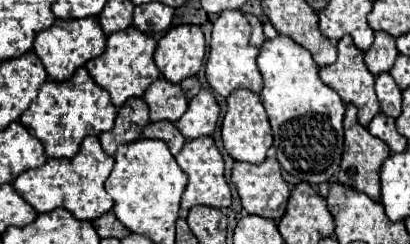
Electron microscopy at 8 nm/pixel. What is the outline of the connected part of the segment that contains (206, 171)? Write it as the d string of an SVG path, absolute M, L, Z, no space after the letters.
M200 137L200 139L186 141L182 151L176 155L176 161L182 167L182 171L188 175L188 185L182 195L182 203L180 203L182 217L186 217L188 209L194 205L208 205L208 207L216 207L216 209L230 207L232 193L230 193L230 187L224 177L224 161L222 161L222 155L216 149L212 137Z

